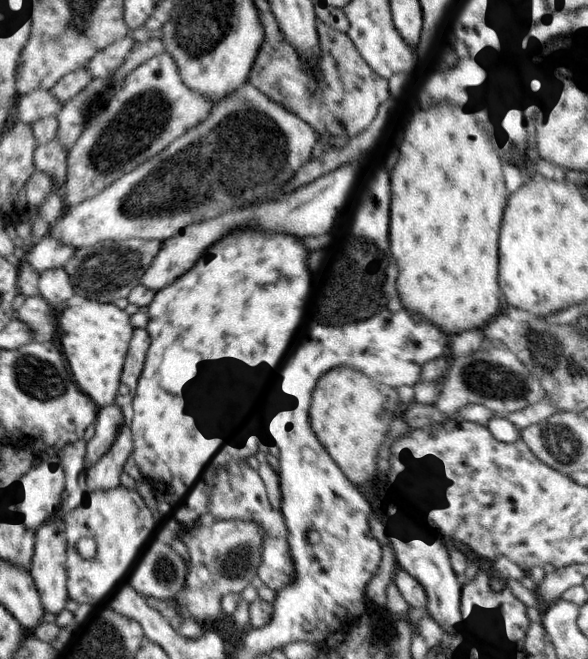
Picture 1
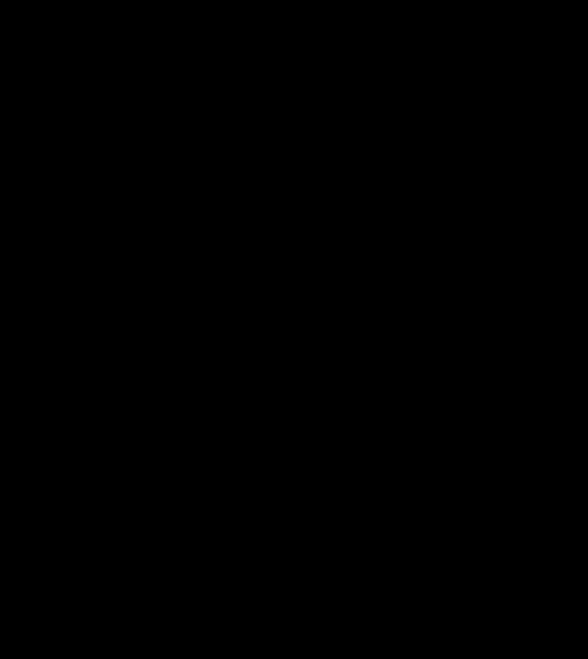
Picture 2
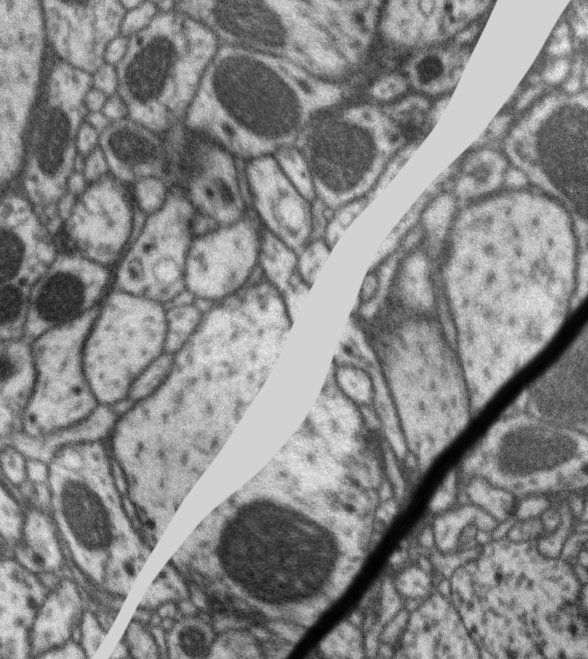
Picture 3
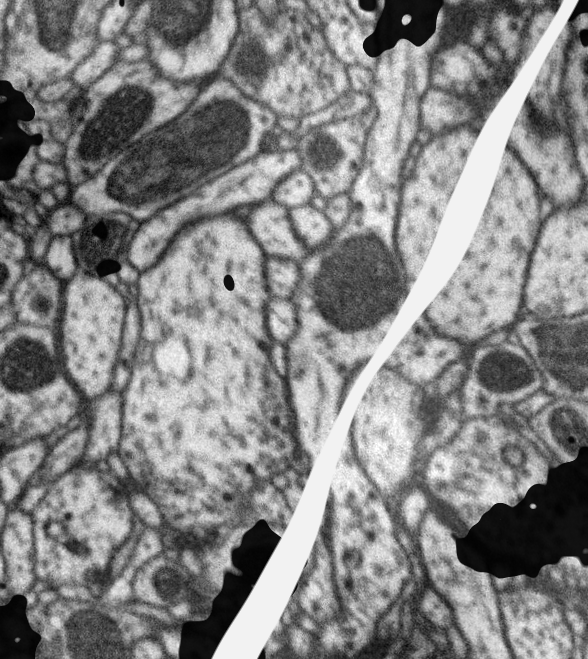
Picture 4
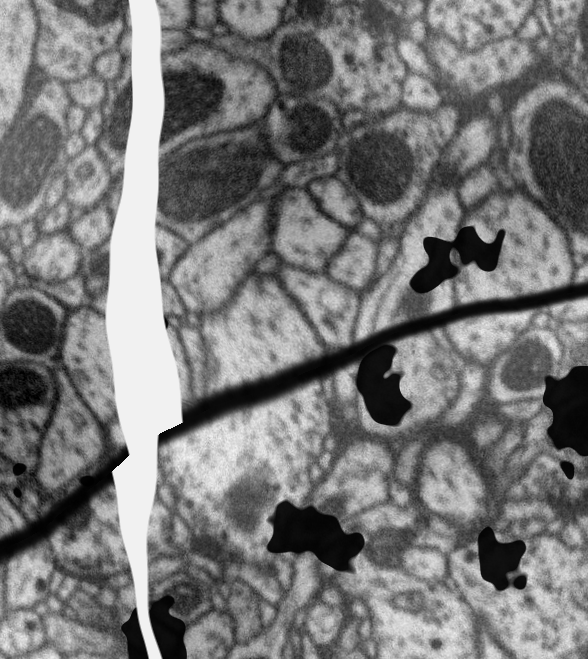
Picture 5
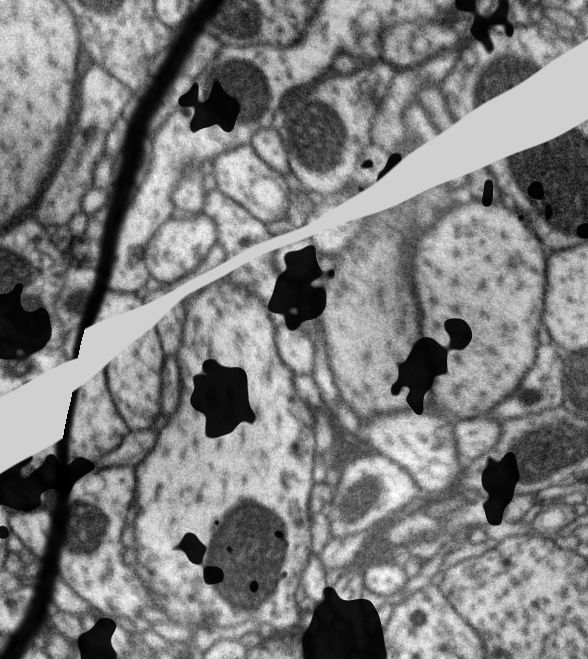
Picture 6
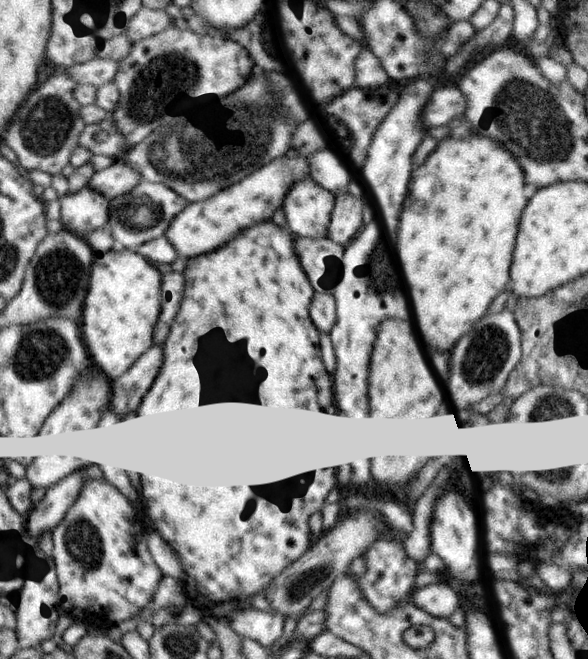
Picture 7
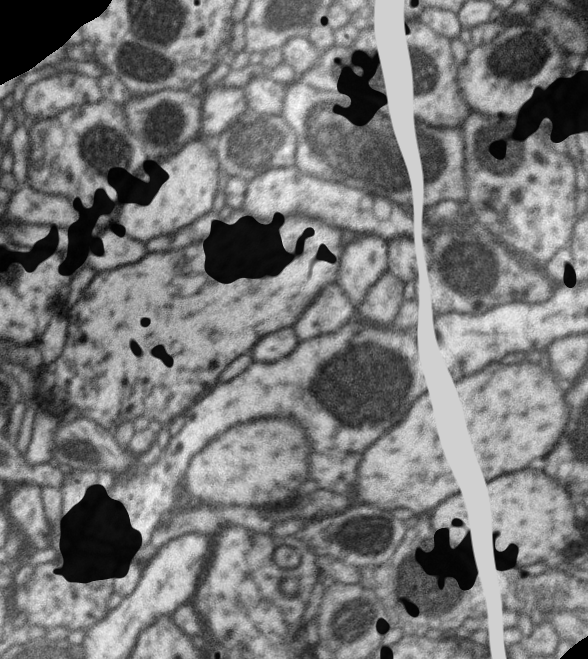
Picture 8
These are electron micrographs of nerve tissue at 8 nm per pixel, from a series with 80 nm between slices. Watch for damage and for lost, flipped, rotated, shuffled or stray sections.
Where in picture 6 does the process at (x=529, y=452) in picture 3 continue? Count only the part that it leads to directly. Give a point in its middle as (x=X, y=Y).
(x=546, y=449)

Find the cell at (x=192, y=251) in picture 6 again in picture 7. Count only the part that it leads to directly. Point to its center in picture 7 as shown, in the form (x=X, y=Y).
(x=207, y=225)

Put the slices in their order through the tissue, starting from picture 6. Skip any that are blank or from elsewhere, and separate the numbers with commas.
6, 3, 5, 7, 8, 4, 1

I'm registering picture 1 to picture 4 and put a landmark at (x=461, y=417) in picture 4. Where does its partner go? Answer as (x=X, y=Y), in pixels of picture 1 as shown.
(x=441, y=417)

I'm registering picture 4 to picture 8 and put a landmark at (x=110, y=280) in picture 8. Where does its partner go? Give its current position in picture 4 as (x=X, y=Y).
(x=133, y=432)

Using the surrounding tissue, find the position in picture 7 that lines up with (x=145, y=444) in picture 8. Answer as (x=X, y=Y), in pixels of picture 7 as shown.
(x=329, y=522)

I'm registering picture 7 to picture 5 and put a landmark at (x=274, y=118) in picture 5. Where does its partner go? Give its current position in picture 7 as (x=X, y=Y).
(x=266, y=88)

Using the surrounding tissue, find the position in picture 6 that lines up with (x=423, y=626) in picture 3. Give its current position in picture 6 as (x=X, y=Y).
(x=402, y=620)

